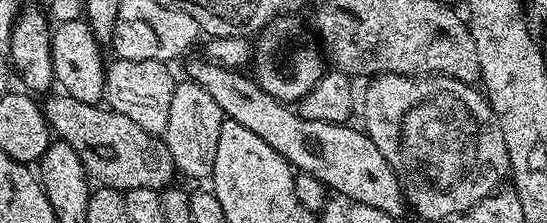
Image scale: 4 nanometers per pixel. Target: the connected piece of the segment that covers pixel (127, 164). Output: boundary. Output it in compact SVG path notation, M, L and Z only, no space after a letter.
M52 93L45 99L48 100L43 100L42 103L44 120L48 122L53 136L59 142L74 149L81 159L86 175L93 184L101 187L113 187L115 191L123 192L130 189L154 189L161 192L175 180L172 178L177 178L176 166L163 138L147 135L138 125L134 125L134 121L130 121L130 117L122 117L122 113L105 109L95 103L74 101L74 97L63 93Z

